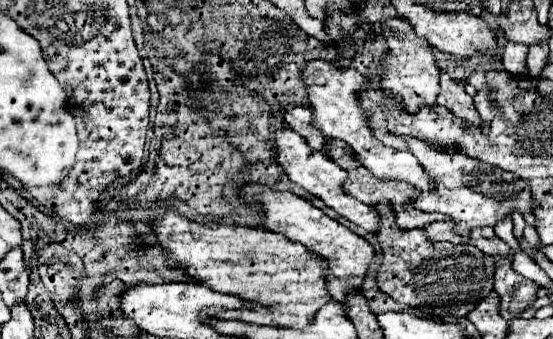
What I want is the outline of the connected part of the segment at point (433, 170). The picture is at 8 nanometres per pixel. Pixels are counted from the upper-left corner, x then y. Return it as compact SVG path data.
M404 138L408 150L416 156L416 160L424 166L424 170L434 180L434 192L422 192L414 198L414 206L424 212L440 212L448 214L460 230L472 230L480 226L494 226L498 218L510 218L514 210L520 214L534 212L534 198L530 192L530 184L526 180L516 182L494 182L494 166L468 158L464 154L448 154L430 148L426 142L416 138Z

